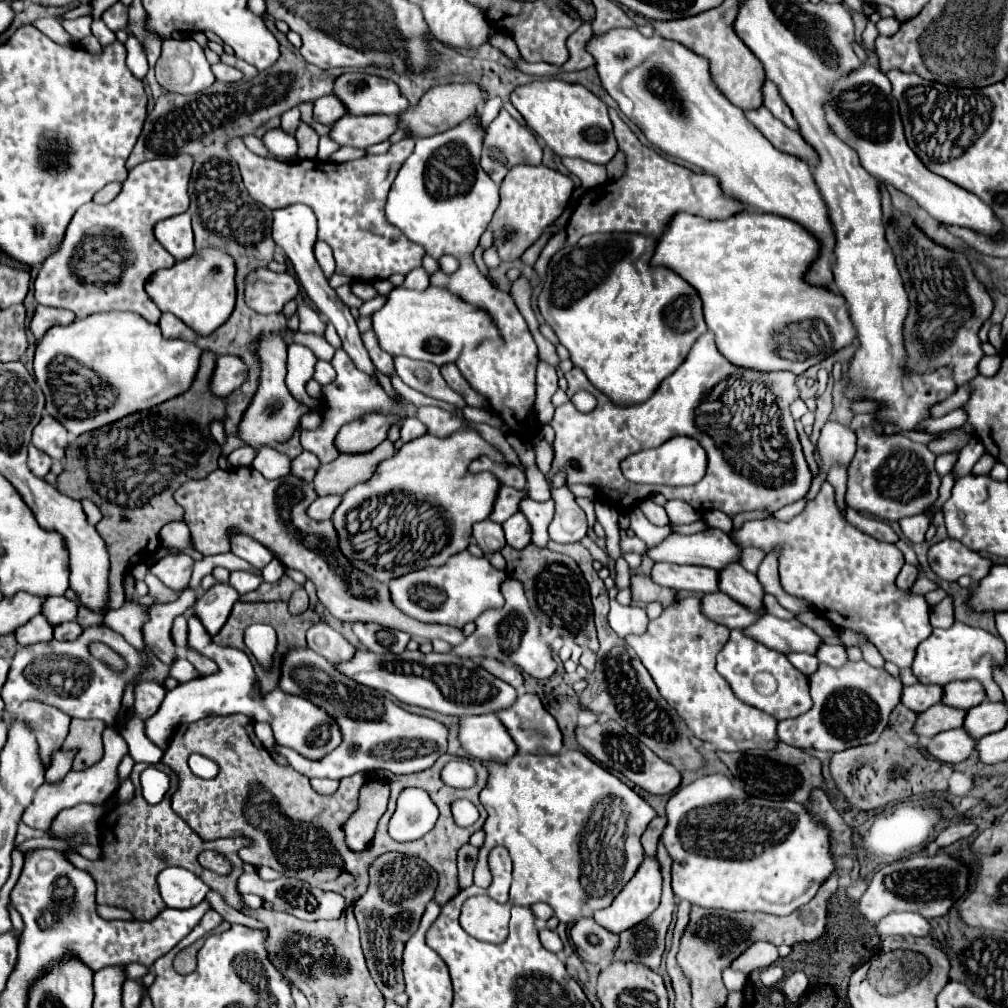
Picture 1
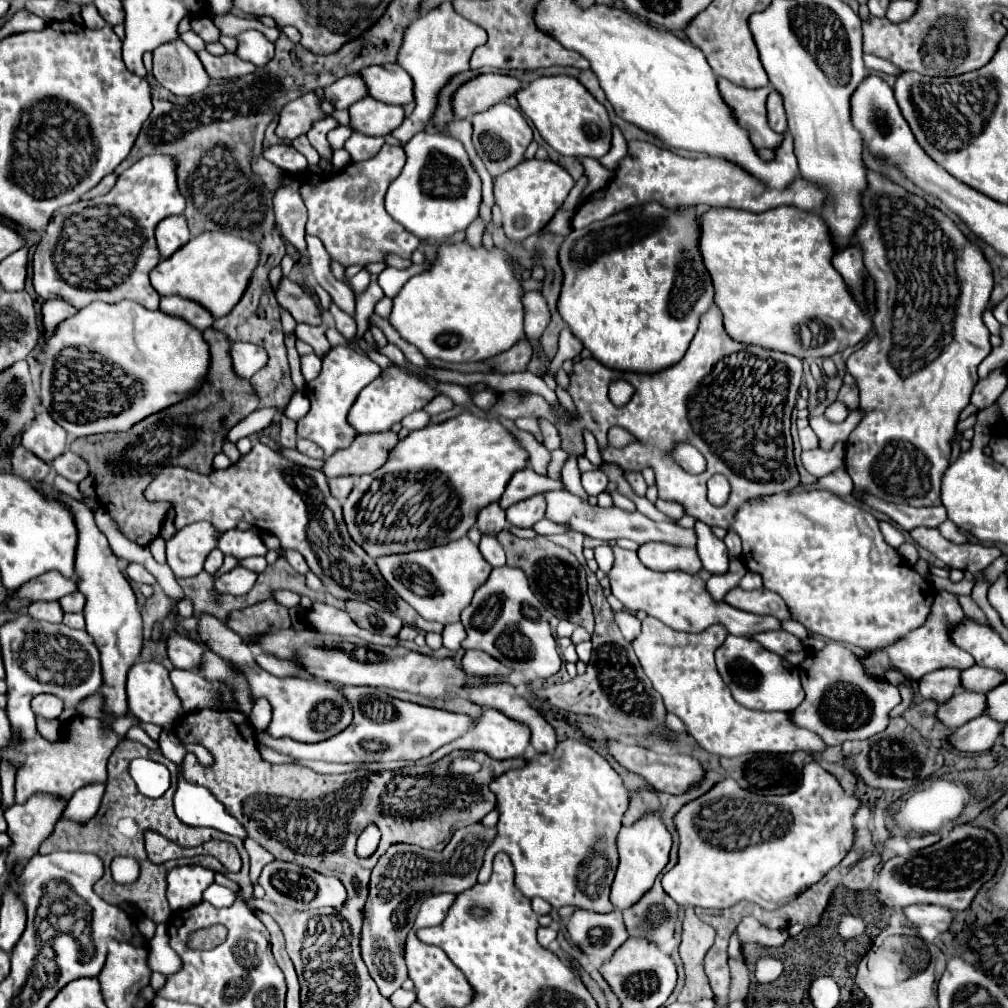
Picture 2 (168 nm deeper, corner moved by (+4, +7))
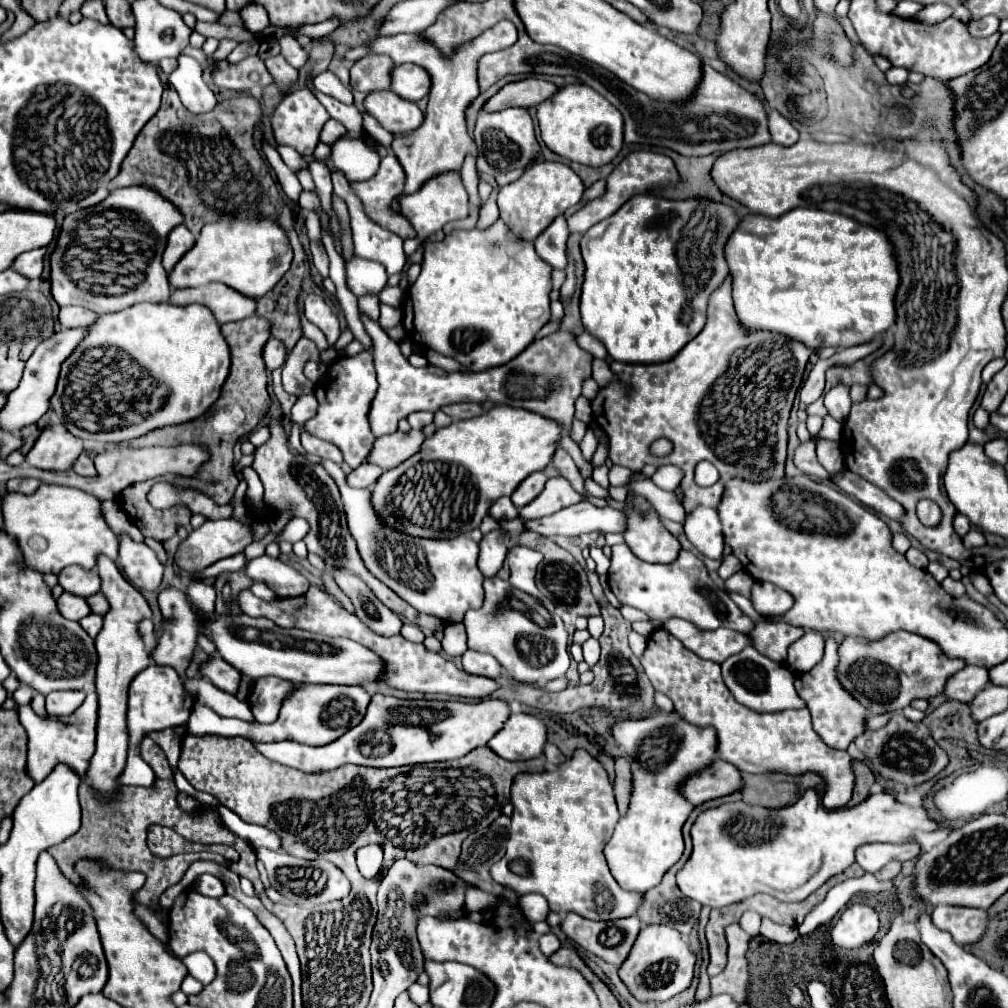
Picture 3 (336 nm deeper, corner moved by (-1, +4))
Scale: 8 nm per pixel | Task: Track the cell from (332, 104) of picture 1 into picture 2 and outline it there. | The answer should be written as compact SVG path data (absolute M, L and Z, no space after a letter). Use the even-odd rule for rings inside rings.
M352 73L324 89L324 95L336 105L336 109L348 109L352 103L360 101L360 97L368 95L368 87L360 73Z

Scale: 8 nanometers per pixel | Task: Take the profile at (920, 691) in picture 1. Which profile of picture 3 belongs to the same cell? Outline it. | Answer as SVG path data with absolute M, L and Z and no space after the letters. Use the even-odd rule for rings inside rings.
M965 666L957 674L945 682L945 696L947 700L957 702L971 702L977 692L981 692L987 684L987 668L981 666Z

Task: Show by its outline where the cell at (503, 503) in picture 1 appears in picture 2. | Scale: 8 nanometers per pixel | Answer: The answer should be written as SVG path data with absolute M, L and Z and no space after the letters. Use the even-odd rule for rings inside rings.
M526 467L526 469L514 473L512 481L508 483L508 487L500 499L500 507L508 509L510 505L514 505L522 499L528 499L530 495L536 495L542 491L552 491L552 489L562 489L562 483L554 481L550 477L538 475L534 469Z

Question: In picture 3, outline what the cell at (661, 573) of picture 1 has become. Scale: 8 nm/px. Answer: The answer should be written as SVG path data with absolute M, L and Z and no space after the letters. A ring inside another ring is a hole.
M635 496L633 508L627 508L625 542L637 558L653 564L671 564L681 552L679 540L663 528L657 512L641 496Z

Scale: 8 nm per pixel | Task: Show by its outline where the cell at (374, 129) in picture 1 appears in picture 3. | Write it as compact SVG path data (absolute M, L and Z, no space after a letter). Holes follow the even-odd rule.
M391 90L371 92L363 104L365 112L391 134L407 134L423 122L423 112L417 108L417 104L399 98Z

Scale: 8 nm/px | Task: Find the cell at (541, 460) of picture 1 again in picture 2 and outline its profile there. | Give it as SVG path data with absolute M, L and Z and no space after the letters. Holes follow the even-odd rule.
M548 519L538 521L532 529L534 529L538 535L554 535L554 533L566 533L566 531L568 531L568 527L560 527L560 525L556 525L556 523L548 521Z

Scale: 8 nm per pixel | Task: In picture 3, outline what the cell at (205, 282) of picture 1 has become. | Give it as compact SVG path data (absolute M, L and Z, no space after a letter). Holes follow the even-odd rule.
M217 220L205 224L195 246L175 264L169 272L169 286L173 288L195 288L209 282L225 282L249 298L261 298L267 294L281 276L289 270L293 250L283 228L269 220Z

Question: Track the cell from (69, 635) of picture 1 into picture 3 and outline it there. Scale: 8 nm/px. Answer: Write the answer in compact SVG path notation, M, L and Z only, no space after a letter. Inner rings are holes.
M89 614L89 616L81 618L79 624L81 624L81 628L83 628L91 638L95 638L95 636L99 634L101 626L103 626L103 616L99 616L99 614Z

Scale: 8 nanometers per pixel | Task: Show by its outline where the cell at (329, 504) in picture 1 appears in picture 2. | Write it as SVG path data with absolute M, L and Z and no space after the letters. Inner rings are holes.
M342 475L342 477L334 477L330 479L330 487L332 487L332 495L336 495L336 499L344 499L350 495L352 487L354 487L354 477L352 475Z

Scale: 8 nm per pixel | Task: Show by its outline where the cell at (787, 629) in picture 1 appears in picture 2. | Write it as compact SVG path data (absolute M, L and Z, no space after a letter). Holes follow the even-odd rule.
M618 545L612 547L614 551L614 565L608 573L612 593L616 599L624 603L626 609L630 611L646 611L650 617L660 619L664 625L684 631L684 633L702 633L710 625L722 625L730 635L752 635L760 631L770 631L770 629L780 629L780 621L776 617L766 617L766 615L752 615L746 611L740 611L724 601L714 601L712 595L706 589L704 579L700 575L690 575L684 571L650 571L644 567L636 555L636 551L626 551Z

